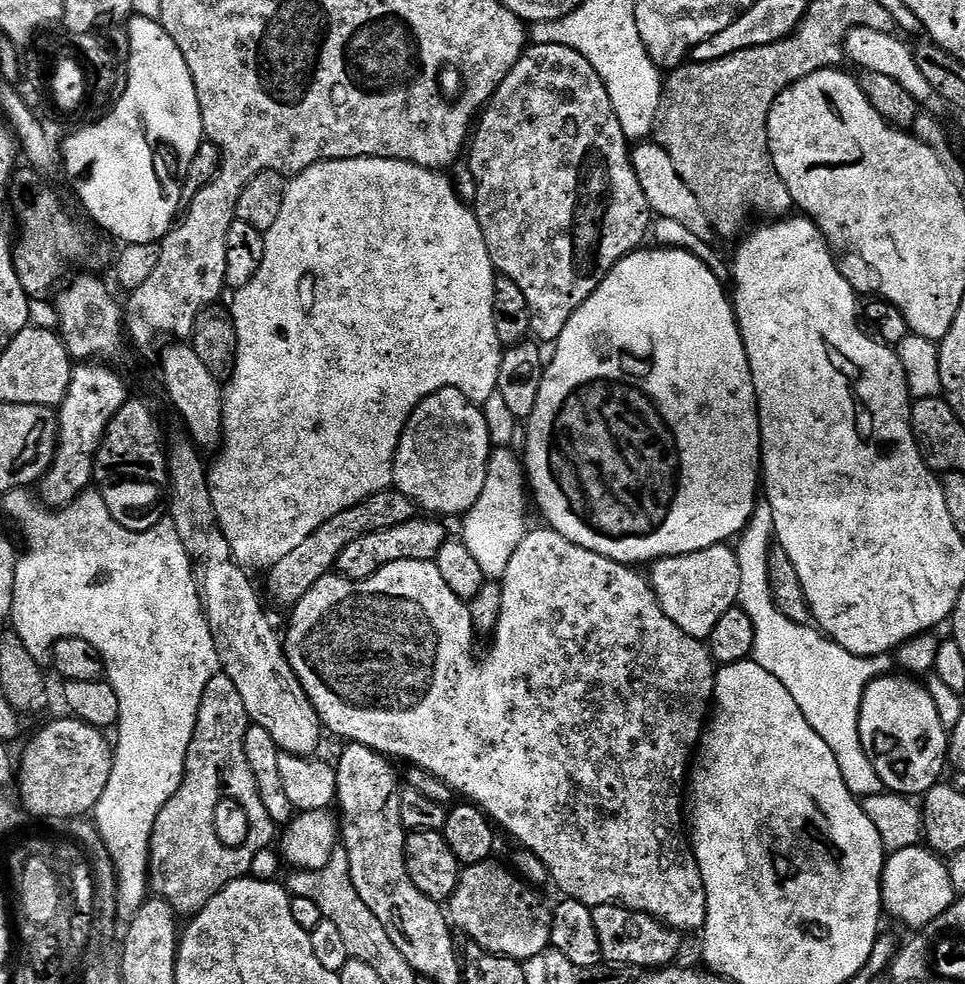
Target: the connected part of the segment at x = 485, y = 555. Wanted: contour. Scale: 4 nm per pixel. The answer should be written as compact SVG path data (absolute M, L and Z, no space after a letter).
M493 447L485 489L482 490L476 505L468 509L462 520L464 544L470 550L470 554L474 554L478 566L482 566L484 575L488 578L500 578L504 575L510 556L530 531L530 524L524 521L524 515L528 512L528 504L524 501L526 468L521 457L519 460L514 454L516 452L511 447L508 448Z

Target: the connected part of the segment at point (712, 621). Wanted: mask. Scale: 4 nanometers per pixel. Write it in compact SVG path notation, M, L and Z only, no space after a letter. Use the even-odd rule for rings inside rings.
M728 546L709 548L706 552L697 552L690 556L688 572L684 572L684 588L680 588L680 576L672 576L676 584L668 584L668 611L665 612L676 627L688 636L708 638L712 627L734 607L734 601L740 595L740 567L735 551ZM672 600L680 608L672 608Z

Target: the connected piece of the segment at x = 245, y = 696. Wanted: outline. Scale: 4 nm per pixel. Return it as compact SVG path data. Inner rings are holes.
M208 560L199 565L198 576L198 588L202 593L203 607L206 609L208 623L211 625L216 652L220 655L220 668L223 675L228 676L230 682L234 682L248 711L249 721L255 727L266 730L266 734L270 734L270 738L274 738L277 748L285 753L295 754L300 758L307 757L309 755L307 752L315 750L316 743L320 740L320 734L322 735L318 714L311 708L310 700L303 694L303 690L299 686L296 670L290 666L290 662L285 656L281 637L276 637L271 622L264 617L264 608L256 601L256 592L252 589L251 582L247 580L249 577L246 575L245 569L232 560L223 560L222 562ZM224 596L232 603L233 614L241 616L241 620L224 620L228 616L227 610L224 609Z

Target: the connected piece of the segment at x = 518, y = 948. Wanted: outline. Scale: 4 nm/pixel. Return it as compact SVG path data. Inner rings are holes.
M492 863L469 864L459 873L456 891L446 904L451 923L493 957L515 962L543 957L552 938L549 909L547 912L543 902L514 873Z

